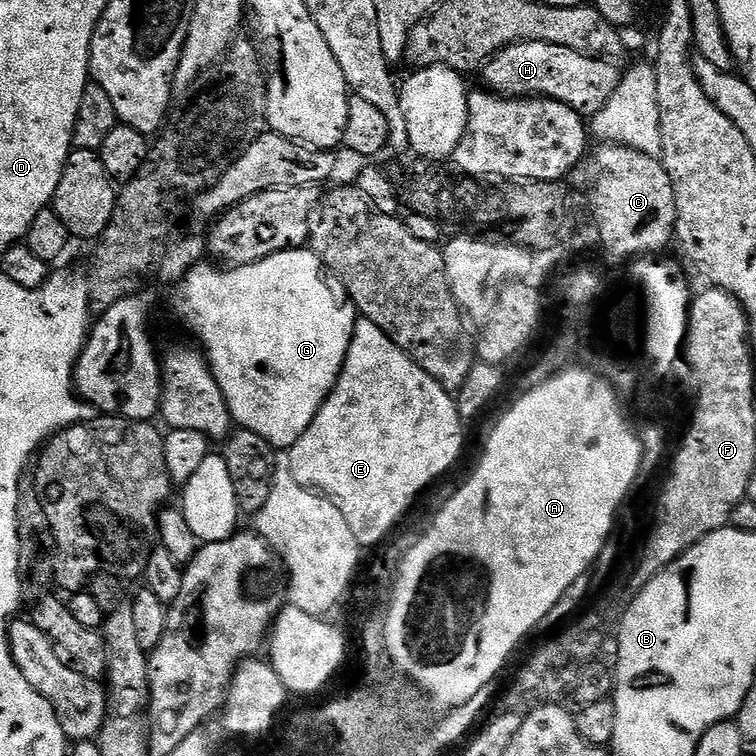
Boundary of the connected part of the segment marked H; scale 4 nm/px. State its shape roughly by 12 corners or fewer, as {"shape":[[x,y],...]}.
{"shape":[[541,40],[483,65],[483,87],[546,96],[592,118],[621,69]]}

